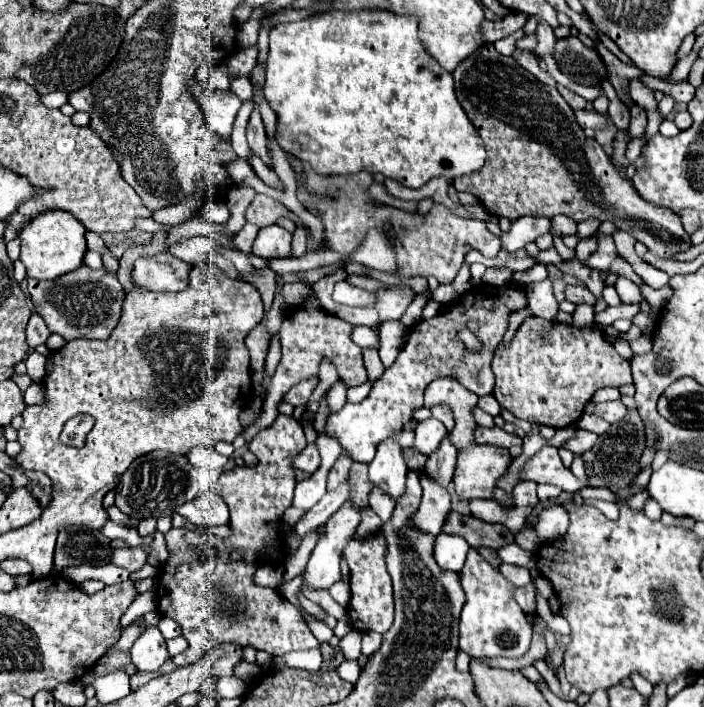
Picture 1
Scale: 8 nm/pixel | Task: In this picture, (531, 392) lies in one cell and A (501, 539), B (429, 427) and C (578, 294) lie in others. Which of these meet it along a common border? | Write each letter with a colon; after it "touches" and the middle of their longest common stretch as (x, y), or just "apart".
A: apart
B: apart
C: apart

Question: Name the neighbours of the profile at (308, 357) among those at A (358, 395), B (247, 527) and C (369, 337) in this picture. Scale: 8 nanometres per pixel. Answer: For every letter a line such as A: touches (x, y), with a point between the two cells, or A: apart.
A: touches (359, 384)
B: touches (263, 429)
C: touches (352, 340)

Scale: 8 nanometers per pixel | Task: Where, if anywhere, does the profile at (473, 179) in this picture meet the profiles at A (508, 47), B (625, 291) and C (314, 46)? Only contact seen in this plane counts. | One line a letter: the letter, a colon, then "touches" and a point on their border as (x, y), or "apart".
A: touches (500, 53)
B: apart
C: touches (465, 111)

